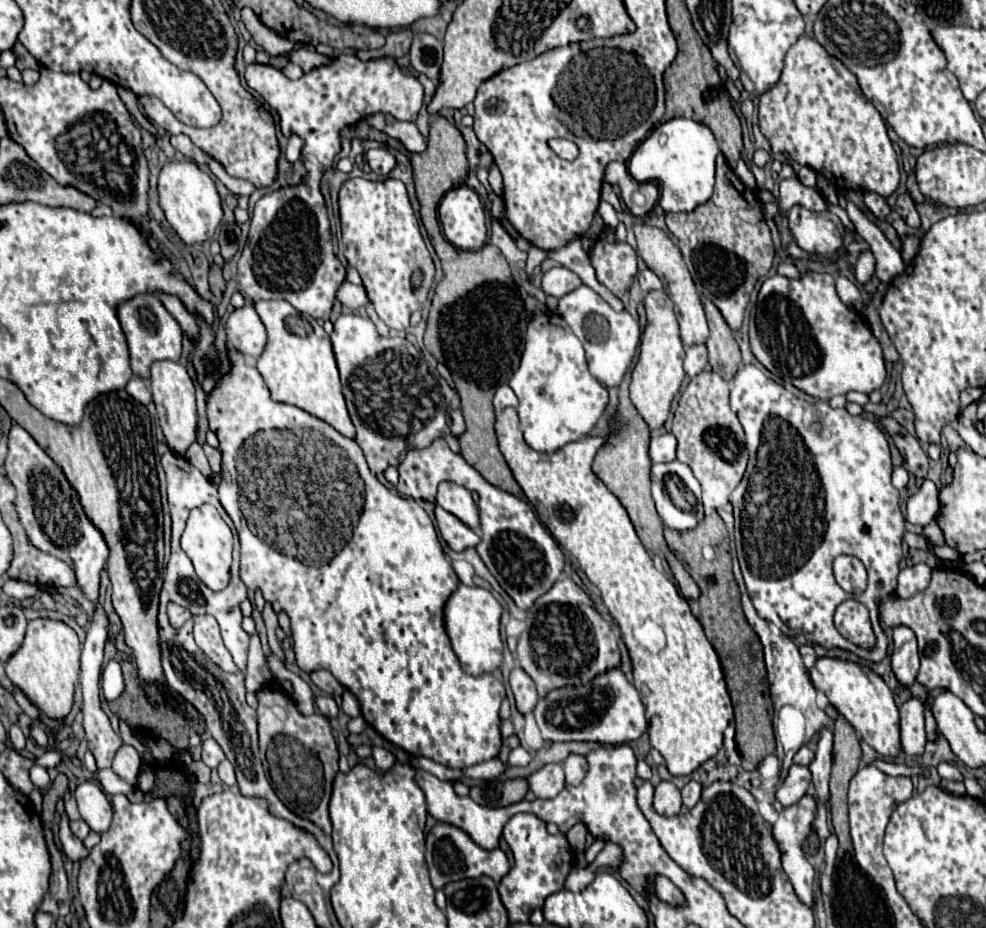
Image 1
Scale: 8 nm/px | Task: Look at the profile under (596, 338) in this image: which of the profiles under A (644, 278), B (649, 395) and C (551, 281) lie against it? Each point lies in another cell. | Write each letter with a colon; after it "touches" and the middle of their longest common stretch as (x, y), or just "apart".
A: apart
B: touches (637, 350)
C: touches (569, 291)

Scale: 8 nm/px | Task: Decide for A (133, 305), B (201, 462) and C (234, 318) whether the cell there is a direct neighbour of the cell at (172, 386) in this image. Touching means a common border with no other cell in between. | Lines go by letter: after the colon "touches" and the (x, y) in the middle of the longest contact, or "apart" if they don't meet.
A: touches (159, 359)
B: touches (188, 447)
C: apart

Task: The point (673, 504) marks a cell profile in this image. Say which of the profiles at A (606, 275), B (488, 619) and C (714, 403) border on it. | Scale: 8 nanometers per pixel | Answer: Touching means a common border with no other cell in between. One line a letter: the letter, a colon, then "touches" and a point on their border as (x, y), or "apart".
A: apart
B: apart
C: touches (691, 470)

